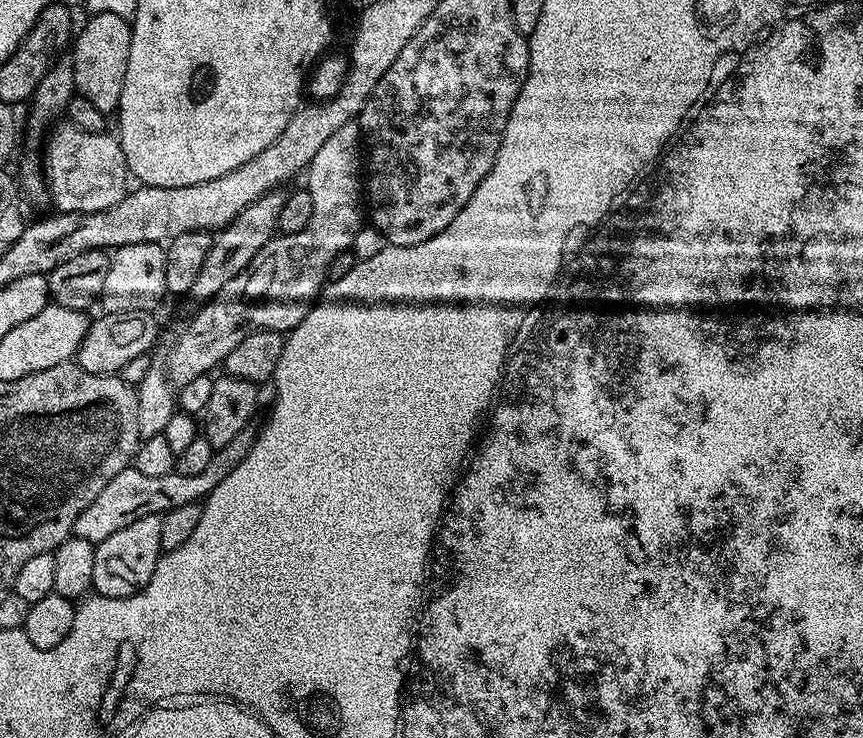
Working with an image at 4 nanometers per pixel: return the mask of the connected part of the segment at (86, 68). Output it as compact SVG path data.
M98 12L87 18L89 20L81 28L79 25L70 48L76 91L86 98L86 102L94 102L98 110L112 114L119 109L122 82L126 82L126 62L130 62L132 25L129 17L118 14Z

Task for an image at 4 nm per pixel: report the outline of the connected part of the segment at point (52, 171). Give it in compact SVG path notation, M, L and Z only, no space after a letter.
M67 122L56 127L51 129L52 137L51 132L47 137L48 149L42 155L51 203L61 212L101 212L114 207L130 188L130 173L119 139L104 132L90 134Z

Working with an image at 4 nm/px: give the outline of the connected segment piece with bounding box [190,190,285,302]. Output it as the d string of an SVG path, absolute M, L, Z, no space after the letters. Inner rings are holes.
M280 190L262 194L258 202L250 202L250 206L246 206L246 210L242 210L242 214L234 218L234 222L230 222L213 235L212 245L210 251L206 253L202 271L198 273L198 279L194 281L190 293L191 299L200 300L199 302L212 300L214 294L218 294L222 286L226 286L226 282L238 278L238 274L242 274L242 270L246 270L246 266L254 262L254 254L258 254L258 250L262 250L262 246L266 246L266 242L270 242L272 237L277 235L276 223L278 214L282 214L284 198L285 193Z

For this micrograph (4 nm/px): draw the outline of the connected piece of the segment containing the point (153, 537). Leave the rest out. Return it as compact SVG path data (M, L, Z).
M159 516L138 518L130 522L130 526L122 526L122 530L110 534L110 538L96 545L93 589L102 596L132 596L142 591L161 558L161 542L162 522Z

